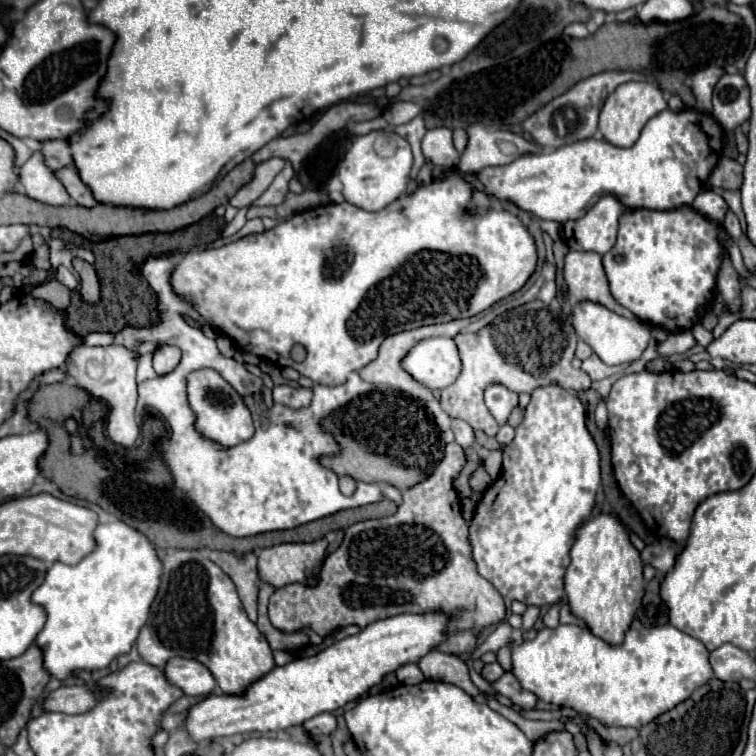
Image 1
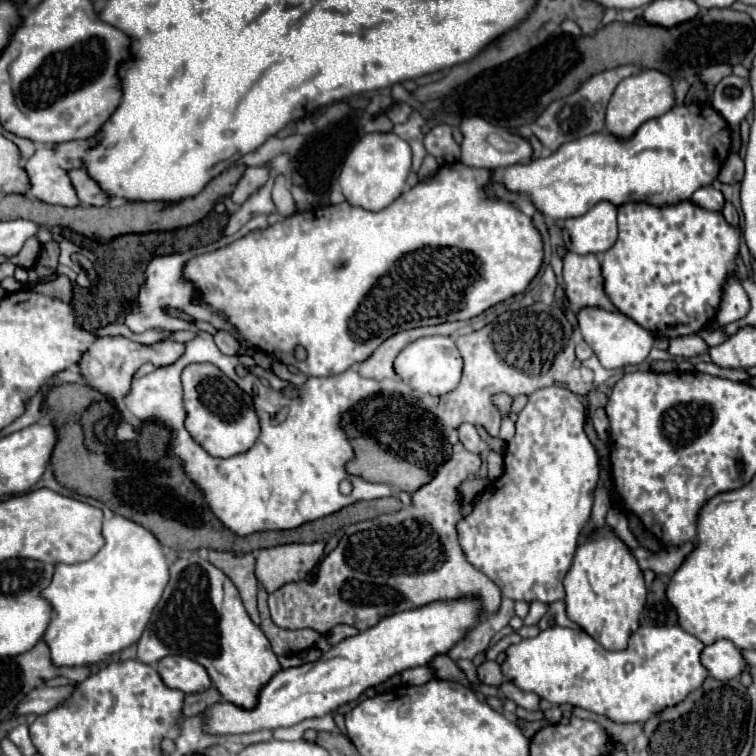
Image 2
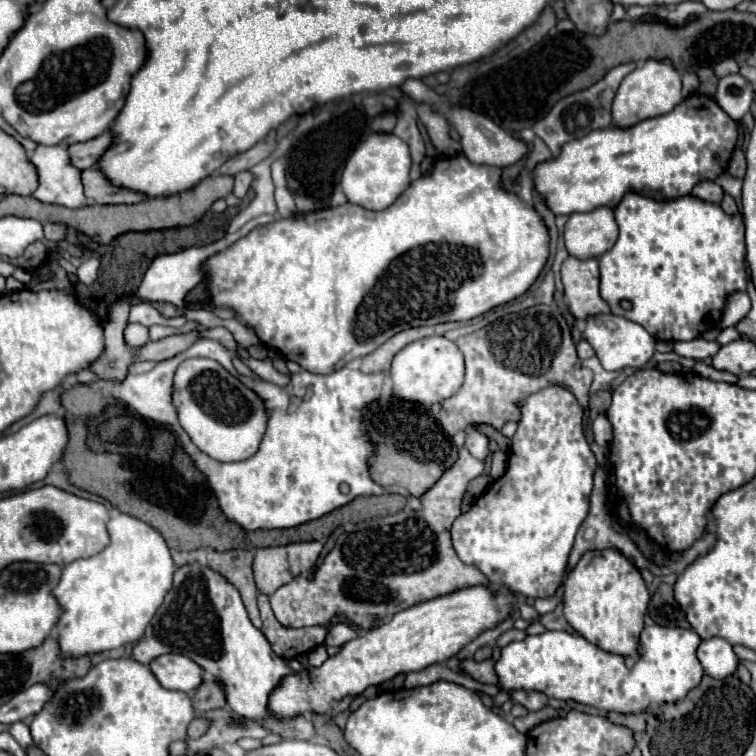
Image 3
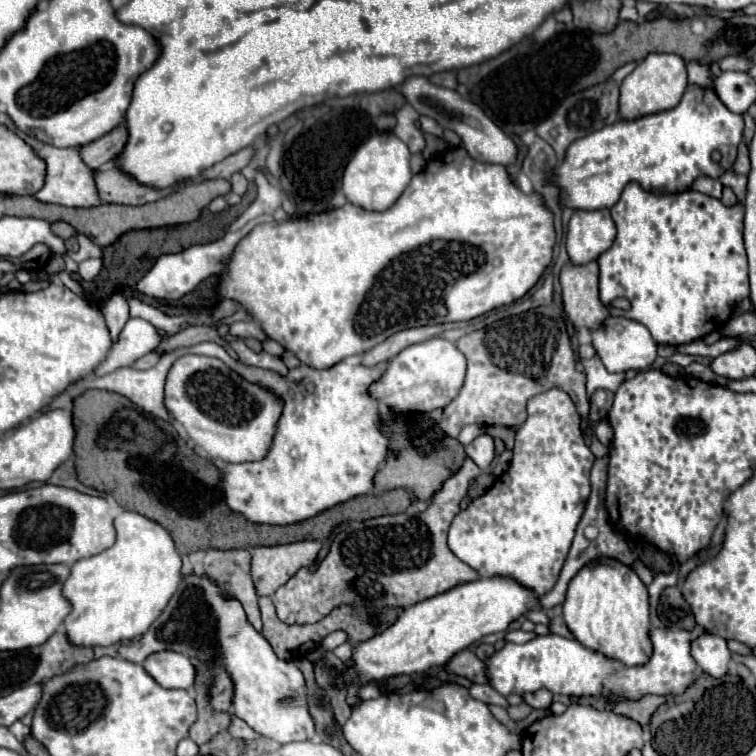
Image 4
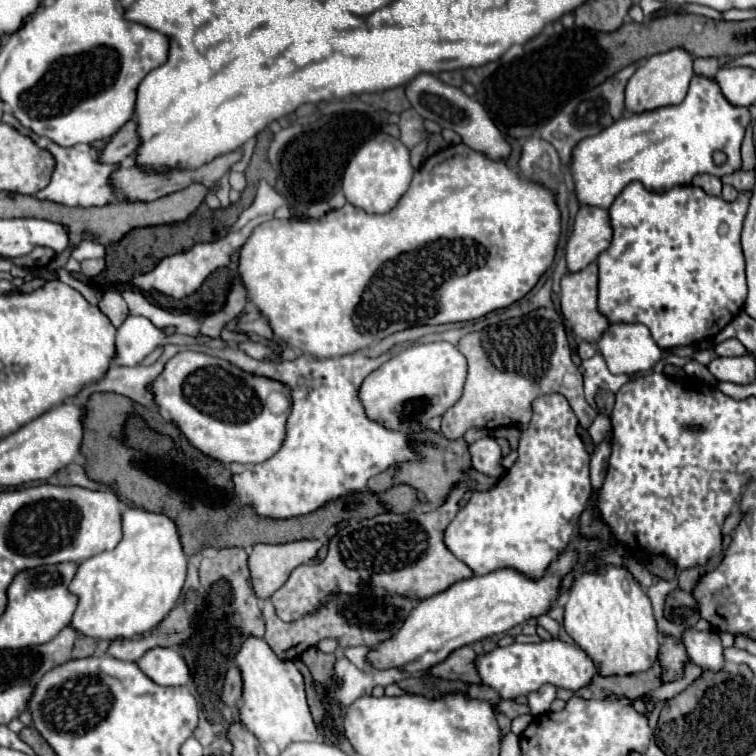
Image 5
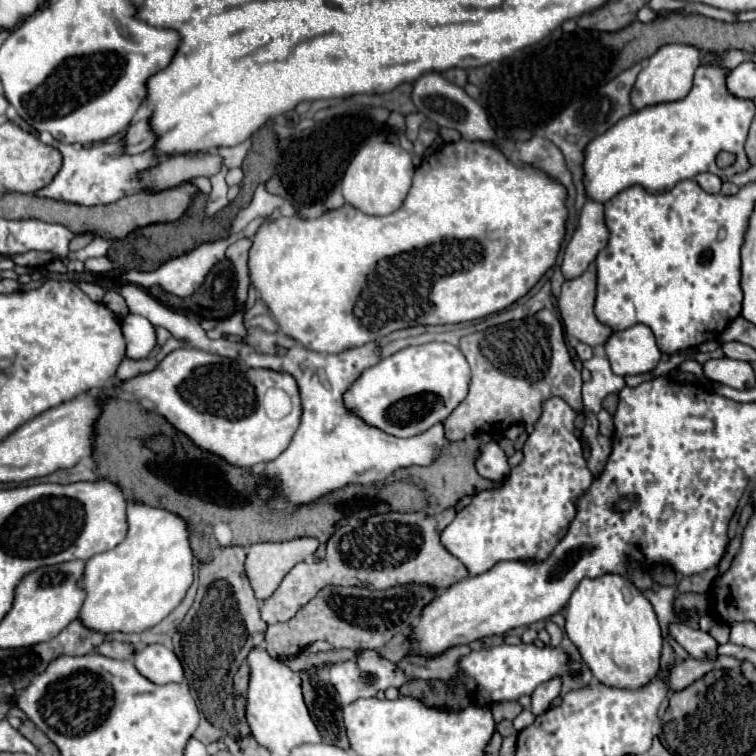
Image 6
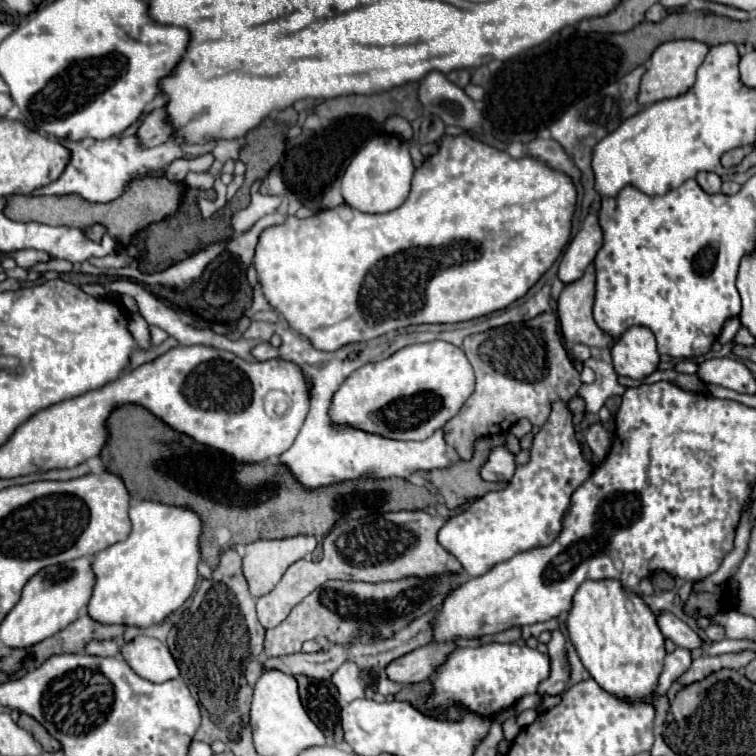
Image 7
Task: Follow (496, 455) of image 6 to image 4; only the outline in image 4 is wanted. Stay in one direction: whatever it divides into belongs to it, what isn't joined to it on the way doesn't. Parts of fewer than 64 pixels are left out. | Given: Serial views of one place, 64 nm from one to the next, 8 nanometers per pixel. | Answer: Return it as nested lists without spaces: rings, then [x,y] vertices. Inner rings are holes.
[[[482,434],[478,438],[474,438],[468,446],[466,446],[466,454],[480,466],[480,468],[488,468],[488,464],[494,458],[494,442],[488,434]]]

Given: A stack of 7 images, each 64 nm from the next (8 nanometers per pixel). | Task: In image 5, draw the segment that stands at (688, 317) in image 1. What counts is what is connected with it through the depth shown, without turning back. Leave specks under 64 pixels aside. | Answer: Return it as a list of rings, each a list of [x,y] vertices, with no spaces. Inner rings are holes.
[[[632,182],[628,184],[620,196],[612,202],[612,206],[608,208],[610,212],[610,222],[614,228],[614,238],[608,250],[604,250],[598,256],[598,268],[600,268],[600,284],[598,284],[598,310],[610,320],[610,322],[642,322],[650,328],[652,338],[656,340],[656,344],[660,348],[676,348],[676,346],[690,346],[696,342],[702,342],[706,338],[716,336],[744,306],[748,289],[745,275],[745,258],[740,246],[740,232],[742,232],[744,216],[748,210],[748,198],[750,192],[740,194],[734,202],[724,202],[718,196],[708,196],[704,190],[696,188],[696,186],[676,186],[668,192],[648,192],[640,182]]]

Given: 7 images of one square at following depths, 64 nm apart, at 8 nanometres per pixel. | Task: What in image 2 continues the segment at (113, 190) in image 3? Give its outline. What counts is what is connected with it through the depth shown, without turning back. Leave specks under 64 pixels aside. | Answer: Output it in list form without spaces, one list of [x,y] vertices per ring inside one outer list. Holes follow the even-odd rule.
[[[84,168],[70,170],[68,176],[72,176],[72,186],[76,188],[76,196],[80,196],[80,204],[88,206],[104,206],[108,202],[108,196],[96,186],[94,180],[88,178]]]

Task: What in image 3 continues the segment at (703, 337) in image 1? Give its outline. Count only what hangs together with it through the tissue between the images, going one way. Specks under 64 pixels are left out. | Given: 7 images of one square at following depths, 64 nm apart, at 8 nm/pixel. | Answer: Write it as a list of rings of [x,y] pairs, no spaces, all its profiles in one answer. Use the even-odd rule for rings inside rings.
[[[735,327],[725,328],[723,329],[718,337],[716,338],[716,342],[719,345],[726,345],[734,340],[739,338],[748,338],[745,335],[740,334]]]

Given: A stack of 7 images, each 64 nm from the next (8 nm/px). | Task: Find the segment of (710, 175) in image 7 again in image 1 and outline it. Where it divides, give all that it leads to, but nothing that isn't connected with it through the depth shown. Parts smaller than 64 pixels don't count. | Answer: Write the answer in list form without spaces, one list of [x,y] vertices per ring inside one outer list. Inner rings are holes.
[[[706,190],[706,192],[698,194],[694,204],[692,204],[692,208],[696,212],[700,212],[702,216],[710,218],[716,224],[722,224],[724,218],[726,218],[726,212],[728,212],[728,204],[712,190]]]

